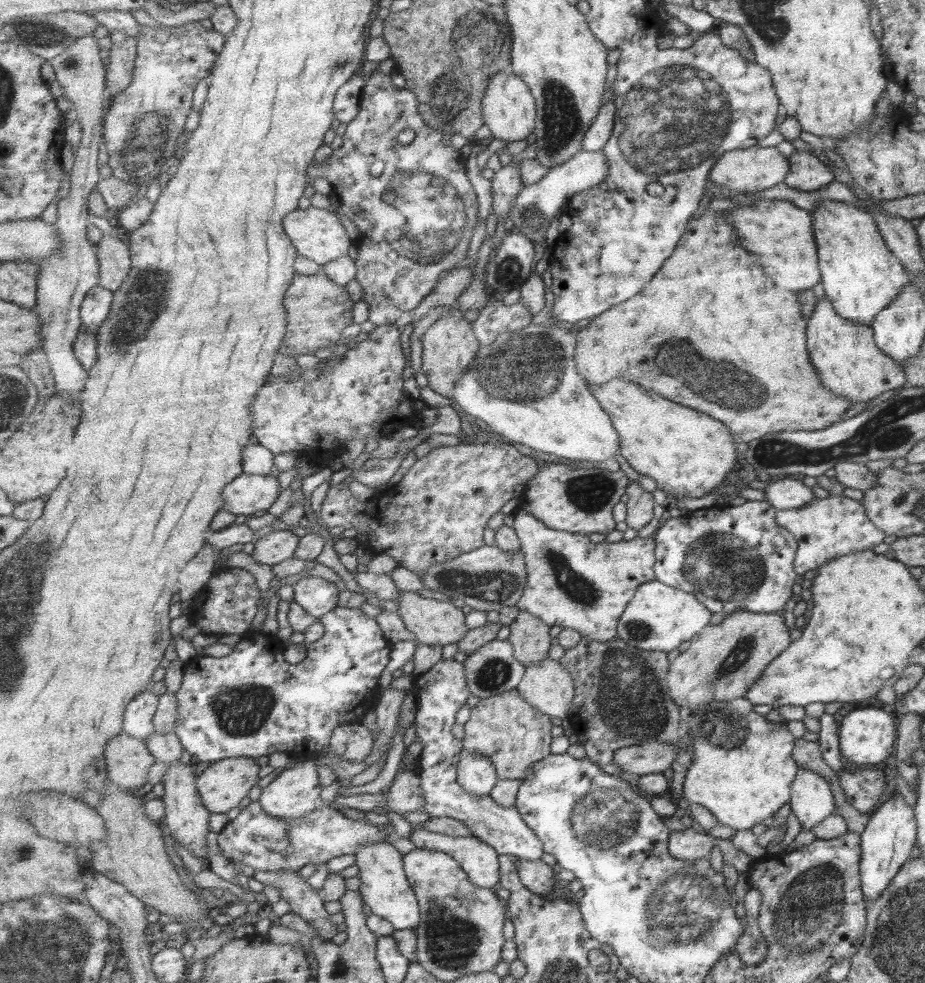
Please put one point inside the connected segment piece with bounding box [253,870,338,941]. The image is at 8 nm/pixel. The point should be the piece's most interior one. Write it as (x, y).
(307, 902)

